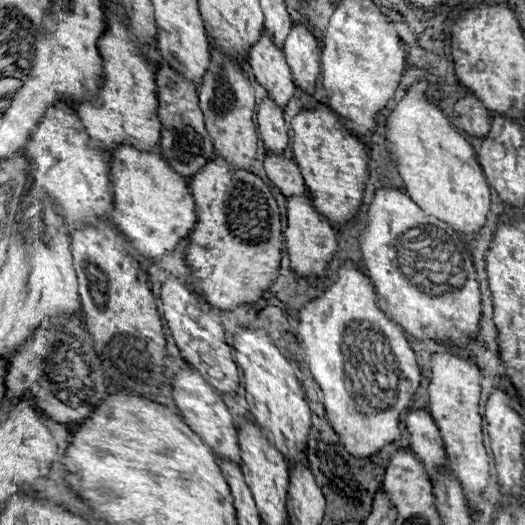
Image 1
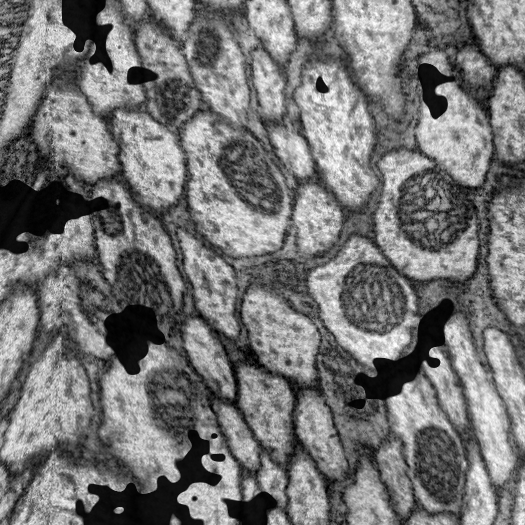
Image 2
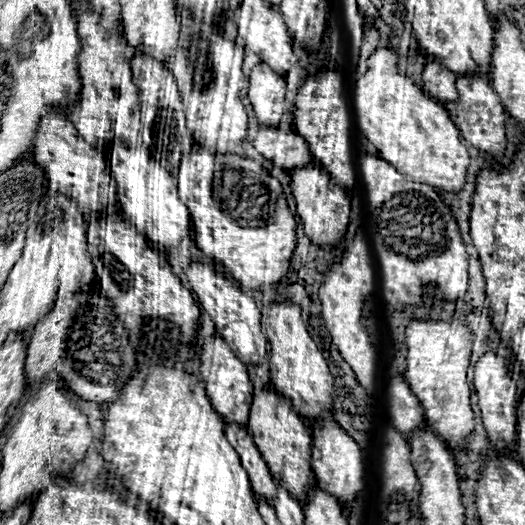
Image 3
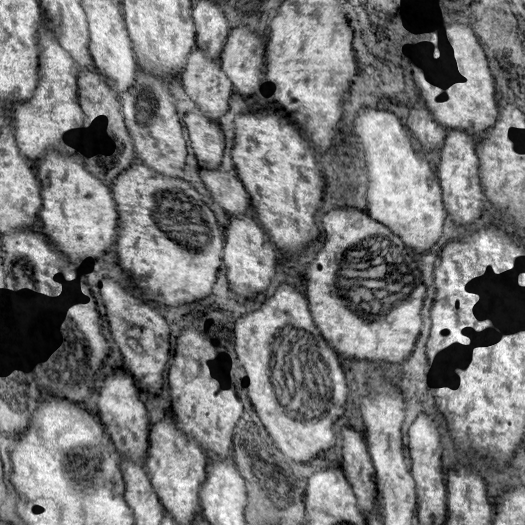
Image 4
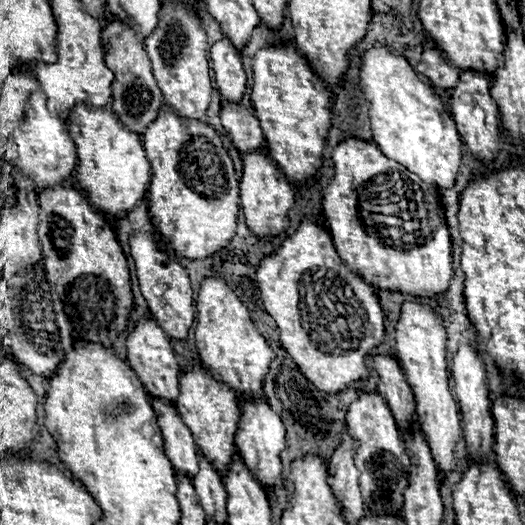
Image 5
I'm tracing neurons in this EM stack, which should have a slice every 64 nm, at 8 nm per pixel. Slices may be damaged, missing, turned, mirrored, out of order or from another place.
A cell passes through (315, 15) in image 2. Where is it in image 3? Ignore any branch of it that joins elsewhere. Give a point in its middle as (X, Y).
(305, 9)

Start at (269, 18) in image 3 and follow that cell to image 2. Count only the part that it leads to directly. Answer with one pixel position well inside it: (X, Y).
(268, 12)

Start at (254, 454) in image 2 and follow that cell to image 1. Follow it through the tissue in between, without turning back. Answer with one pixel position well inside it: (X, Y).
(248, 518)

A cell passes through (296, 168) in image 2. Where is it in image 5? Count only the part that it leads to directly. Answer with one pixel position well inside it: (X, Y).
(245, 128)

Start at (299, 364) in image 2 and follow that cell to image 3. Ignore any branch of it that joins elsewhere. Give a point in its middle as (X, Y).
(298, 369)

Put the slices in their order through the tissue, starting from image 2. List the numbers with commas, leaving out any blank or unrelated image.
2, 4, 5, 1, 3

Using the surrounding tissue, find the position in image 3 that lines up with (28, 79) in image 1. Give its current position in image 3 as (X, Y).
(15, 100)

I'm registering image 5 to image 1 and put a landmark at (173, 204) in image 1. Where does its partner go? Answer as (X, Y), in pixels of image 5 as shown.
(128, 154)

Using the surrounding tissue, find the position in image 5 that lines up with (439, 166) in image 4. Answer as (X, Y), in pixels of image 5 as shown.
(452, 109)

